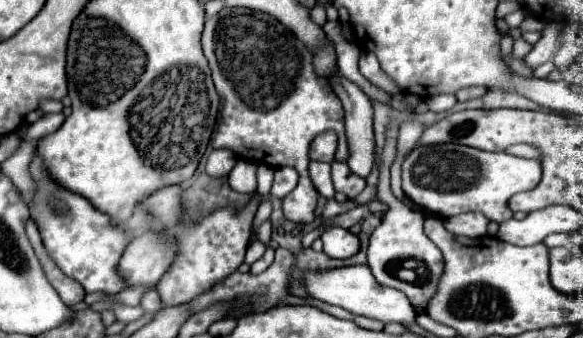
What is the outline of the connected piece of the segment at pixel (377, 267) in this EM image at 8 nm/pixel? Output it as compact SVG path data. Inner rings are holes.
M392 121L386 131L386 145L382 149L382 165L378 165L380 171L380 183L378 183L378 199L386 203L390 209L386 211L382 223L376 227L376 231L370 237L368 245L368 267L372 269L372 275L378 283L386 287L394 287L402 291L410 303L416 307L416 311L426 311L426 305L438 291L438 281L442 277L444 259L440 249L424 235L424 219L426 215L422 211L410 211L402 201L398 201L390 189L390 165L396 159L396 141L398 141L398 123ZM404 273L412 275L410 281L404 279Z

